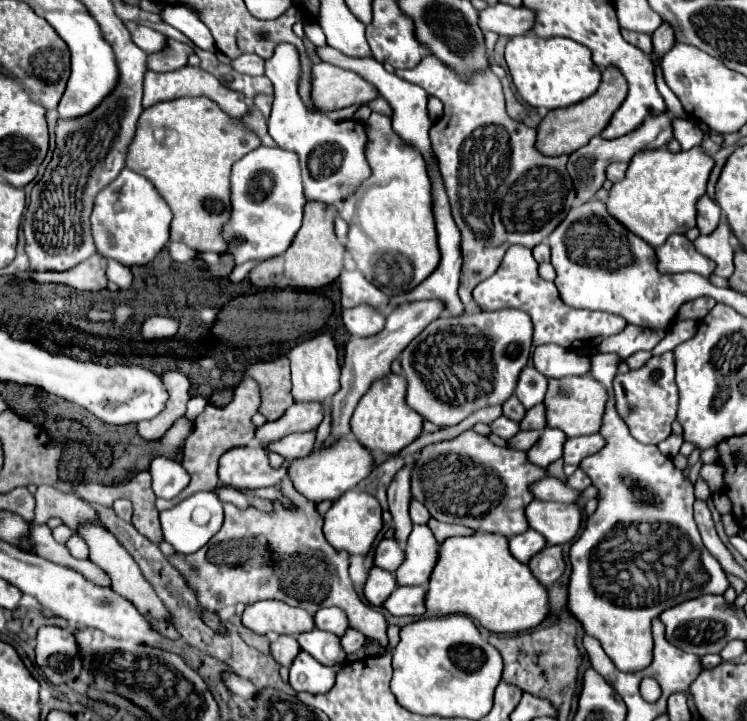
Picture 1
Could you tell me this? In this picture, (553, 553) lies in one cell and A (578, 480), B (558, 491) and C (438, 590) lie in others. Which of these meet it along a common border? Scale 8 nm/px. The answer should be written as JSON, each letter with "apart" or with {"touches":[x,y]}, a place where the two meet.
{"A":"apart","B":"apart","C":{"touches":[535,576]}}

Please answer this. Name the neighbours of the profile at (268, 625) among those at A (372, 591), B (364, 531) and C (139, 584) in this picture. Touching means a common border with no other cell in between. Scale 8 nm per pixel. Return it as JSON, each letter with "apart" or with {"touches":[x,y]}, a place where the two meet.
{"A":"apart","B":"apart","C":"apart"}

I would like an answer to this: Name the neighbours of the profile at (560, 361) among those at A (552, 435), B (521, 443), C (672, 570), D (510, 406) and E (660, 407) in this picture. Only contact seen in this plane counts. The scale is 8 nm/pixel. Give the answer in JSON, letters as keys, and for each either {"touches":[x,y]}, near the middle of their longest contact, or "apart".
{"A":"apart","B":"apart","C":{"touches":[588,364]},"D":"apart","E":"apart"}

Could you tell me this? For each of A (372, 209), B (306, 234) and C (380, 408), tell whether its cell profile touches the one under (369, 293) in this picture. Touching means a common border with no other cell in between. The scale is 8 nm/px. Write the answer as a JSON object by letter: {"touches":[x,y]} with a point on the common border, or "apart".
{"A":{"touches":[371,281]},"B":{"touches":[339,273]},"C":"apart"}

